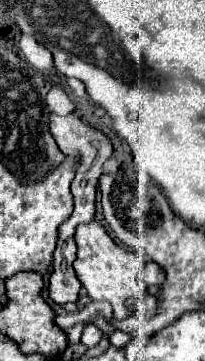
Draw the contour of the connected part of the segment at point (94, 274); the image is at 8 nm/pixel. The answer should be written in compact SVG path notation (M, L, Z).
M97 221L77 225L75 229L75 243L77 243L77 257L73 261L73 269L81 281L81 285L87 289L89 297L93 301L109 301L113 305L113 313L117 319L127 319L129 313L125 313L125 301L129 297L141 297L145 293L145 285L141 283L141 259L127 251L121 249L105 231L103 225Z

